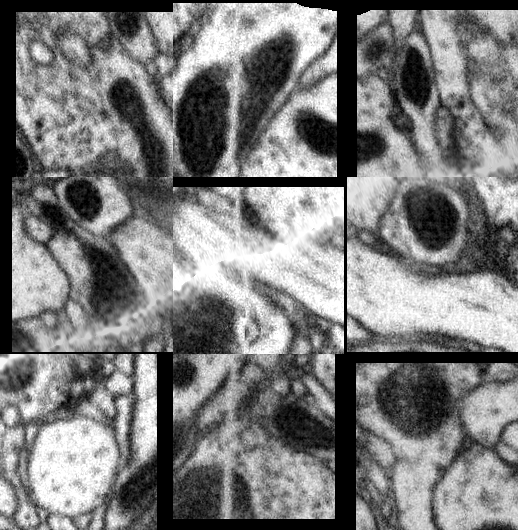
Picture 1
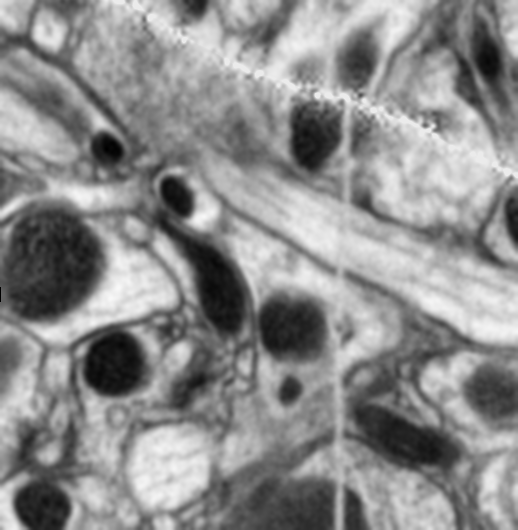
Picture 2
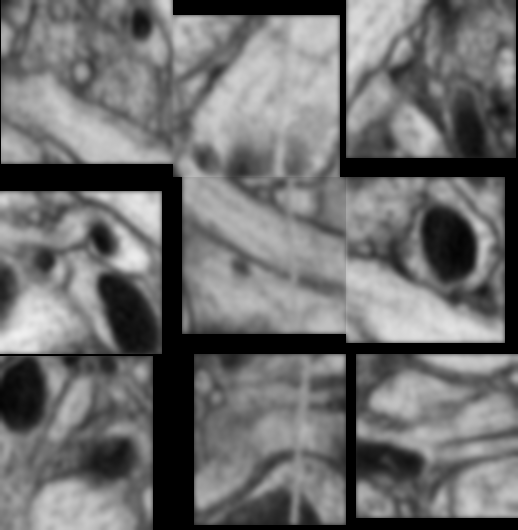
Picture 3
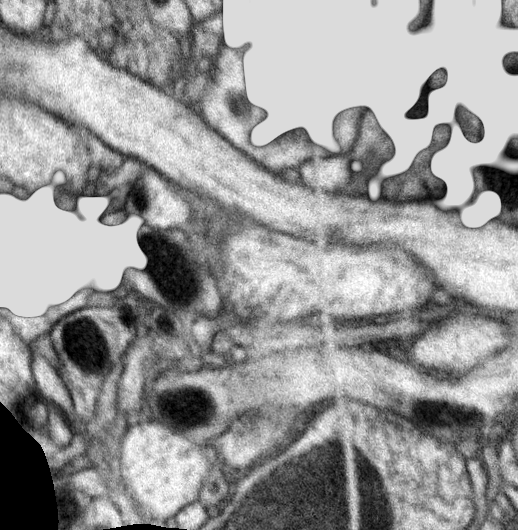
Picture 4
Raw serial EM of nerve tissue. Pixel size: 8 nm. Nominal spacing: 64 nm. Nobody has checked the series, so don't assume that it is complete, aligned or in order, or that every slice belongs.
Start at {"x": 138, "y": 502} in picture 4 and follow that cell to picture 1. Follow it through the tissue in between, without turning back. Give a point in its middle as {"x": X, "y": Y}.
{"x": 72, "y": 467}

